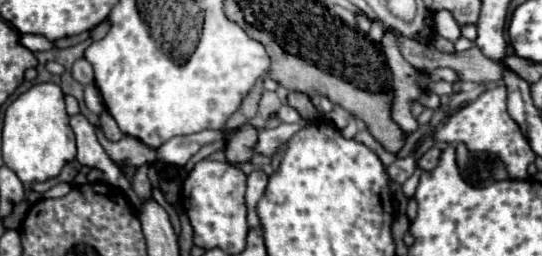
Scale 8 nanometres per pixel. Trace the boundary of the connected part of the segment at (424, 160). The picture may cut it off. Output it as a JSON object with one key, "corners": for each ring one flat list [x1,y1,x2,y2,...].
{"corners":[[431,147,431,149,429,149,429,151,427,151,423,157,421,157,419,165,421,165,421,169,423,169,423,171,433,171,433,169,437,167,439,159,441,159,441,149]]}

